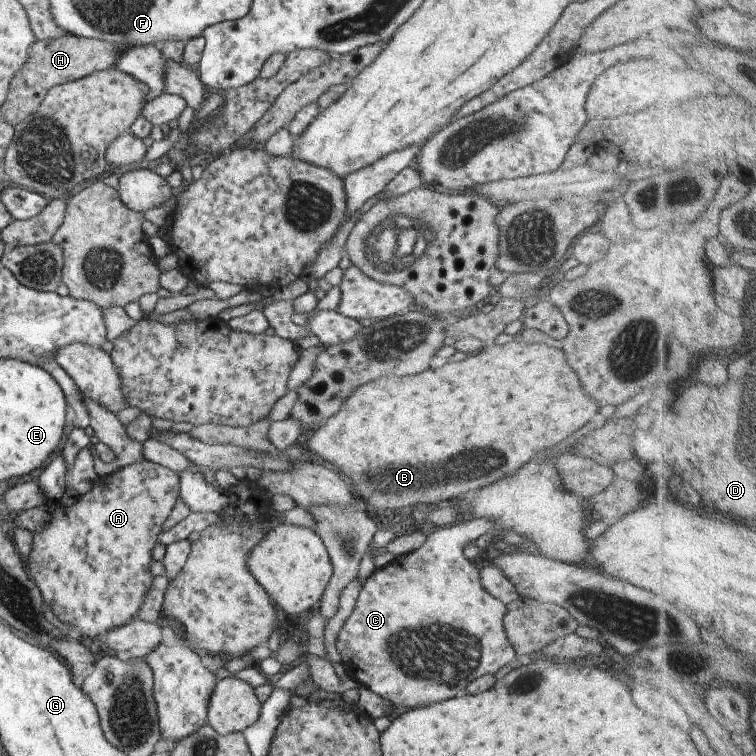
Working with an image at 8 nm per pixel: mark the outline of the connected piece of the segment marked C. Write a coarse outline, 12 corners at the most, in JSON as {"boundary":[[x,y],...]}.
{"boundary":[[439,526],[364,580],[335,639],[412,709],[518,660],[506,606]]}

